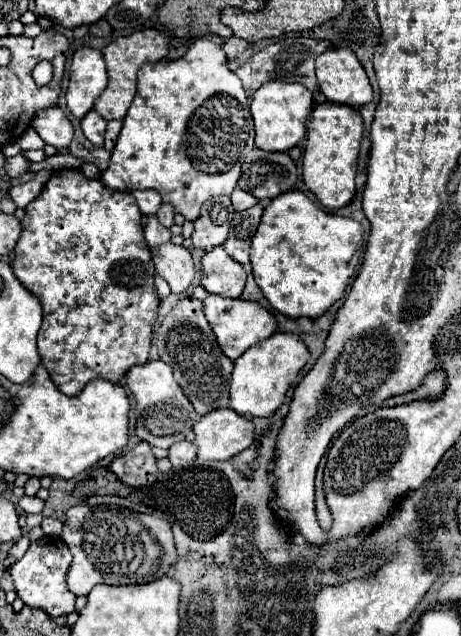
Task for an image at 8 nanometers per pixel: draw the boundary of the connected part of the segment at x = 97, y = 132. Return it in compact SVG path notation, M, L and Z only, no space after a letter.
M89 111L89 113L81 119L81 129L83 129L85 137L87 137L93 145L97 145L97 147L103 145L105 127L107 127L107 121L105 121L101 115L97 115L95 111Z

